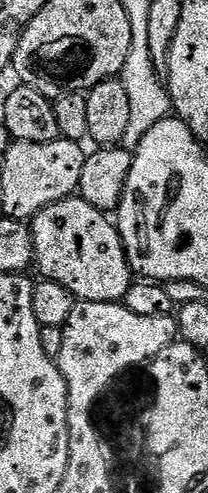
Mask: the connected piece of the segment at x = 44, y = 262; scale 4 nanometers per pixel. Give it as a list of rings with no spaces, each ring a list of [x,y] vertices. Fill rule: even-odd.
[[[72,194],[66,200],[58,200],[45,206],[45,210],[31,217],[29,227],[33,234],[33,246],[35,247],[34,267],[39,268],[38,275],[42,279],[52,280],[65,286],[65,290],[75,295],[76,301],[88,300],[110,304],[122,301],[133,282],[133,273],[116,221],[108,213],[89,206],[89,202]]]

